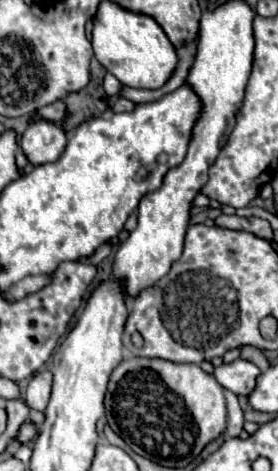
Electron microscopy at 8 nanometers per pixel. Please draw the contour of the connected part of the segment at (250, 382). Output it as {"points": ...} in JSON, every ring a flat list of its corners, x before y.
{"points":[[237,358,229,364,221,364,219,368,215,368,215,378,221,386,225,386,227,390,231,390,233,394,241,394,247,396,253,388,255,388,255,378,259,376,259,368,245,360,245,358]]}

